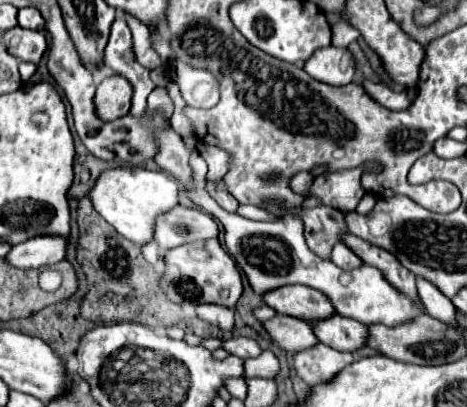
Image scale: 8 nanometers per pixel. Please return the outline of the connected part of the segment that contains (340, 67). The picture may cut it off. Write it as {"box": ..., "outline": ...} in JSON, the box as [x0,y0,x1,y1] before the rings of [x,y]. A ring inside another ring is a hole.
{"box":[303,47,355,85],"outline":[[[321,47],[305,61],[303,69],[317,81],[327,85],[347,85],[355,77],[355,61],[347,49]]]}

